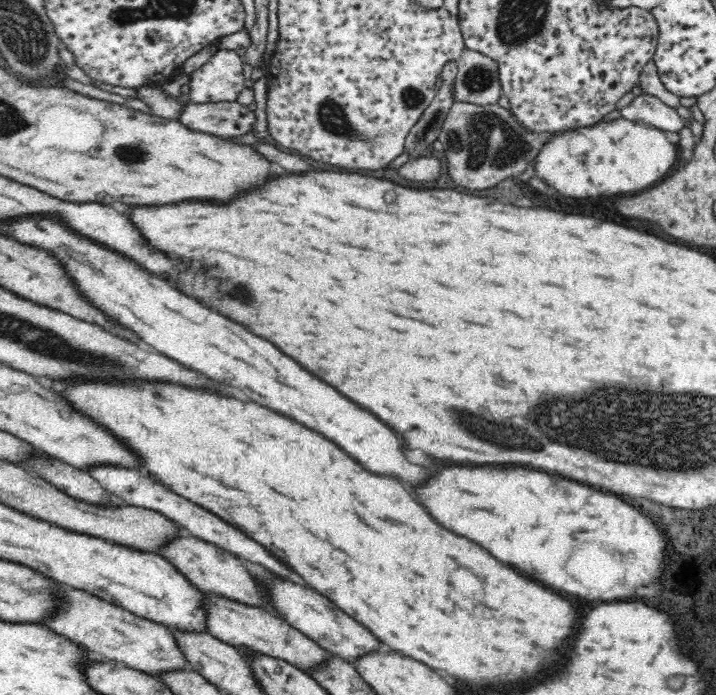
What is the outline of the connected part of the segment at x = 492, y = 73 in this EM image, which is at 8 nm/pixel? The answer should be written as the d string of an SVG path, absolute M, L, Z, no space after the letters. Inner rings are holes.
M465 48L457 59L457 68L452 89L455 102L470 102L478 106L498 104L503 93L496 61Z

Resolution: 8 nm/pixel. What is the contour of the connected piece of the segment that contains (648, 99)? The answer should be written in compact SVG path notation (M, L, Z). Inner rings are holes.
M642 93L636 96L628 106L620 110L621 117L640 121L648 125L678 133L684 127L683 118L676 109L662 103L658 98Z

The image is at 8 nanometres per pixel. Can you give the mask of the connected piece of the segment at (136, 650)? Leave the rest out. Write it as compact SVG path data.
M58 582L53 584L55 584L52 587L52 597L56 601L55 612L42 624L56 634L69 638L87 650L90 655L123 663L153 677L154 674L158 676L158 672L188 667L182 651L174 641L172 631L167 626L136 617L130 610L116 606L85 590Z

